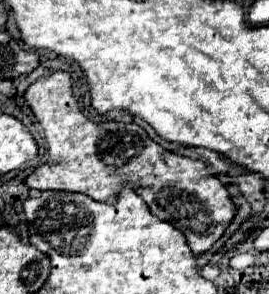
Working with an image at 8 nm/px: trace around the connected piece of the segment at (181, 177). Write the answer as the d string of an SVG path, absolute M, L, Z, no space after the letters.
M55 71L35 81L27 89L25 101L43 125L49 145L49 161L25 179L27 187L83 193L101 203L115 203L119 191L127 185L139 191L155 217L161 217L185 233L195 255L209 251L231 225L237 207L225 185L217 175L209 175L201 159L189 159L163 149L135 123L105 123L103 129L79 109L77 97L73 95L71 73Z

